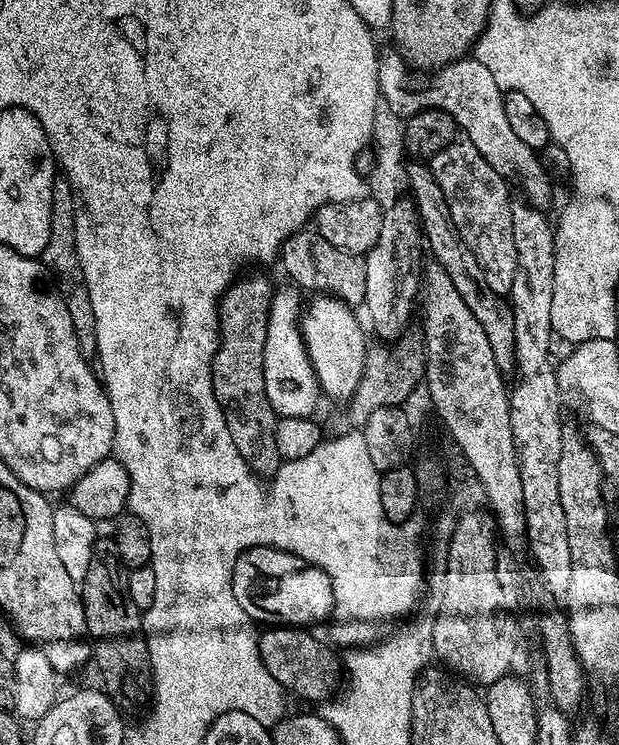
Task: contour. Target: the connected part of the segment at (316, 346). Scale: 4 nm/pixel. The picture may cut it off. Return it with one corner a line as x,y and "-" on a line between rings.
316,294
307,301
300,318
300,332
304,336
304,348
312,363
321,393
332,400
348,402
359,382
364,367
366,345
360,320
353,309
332,296

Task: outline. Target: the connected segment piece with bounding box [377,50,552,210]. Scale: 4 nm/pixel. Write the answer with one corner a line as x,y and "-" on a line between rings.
391,51
379,57
377,66
380,95
383,103
388,103
389,110
399,118
407,118
431,108
450,114
457,129
476,147
478,154
482,154
482,158
486,158
486,162
494,166
494,170
498,170
506,178
520,176
520,188
524,191
523,199
527,203
533,208
547,209
547,204
552,200
549,173
541,163
537,149
526,146
526,142
515,136
510,121
506,118
504,92
494,82
493,74
482,66
482,62
475,58
453,60
451,64
433,71
429,75
432,77
421,88
403,88
400,80
407,78
410,68
399,51

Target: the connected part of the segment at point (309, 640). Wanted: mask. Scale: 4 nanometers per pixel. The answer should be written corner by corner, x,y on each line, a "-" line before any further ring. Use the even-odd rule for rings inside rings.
291,626
265,627
258,636
260,641
260,657
262,658
262,666
266,666
270,678
274,678
274,682
281,684
284,687
285,693
292,695
293,692
294,695
301,696
304,700
323,702
329,699
341,687
342,660
339,655
336,657
318,637
311,636
310,633
311,631
303,628
293,628

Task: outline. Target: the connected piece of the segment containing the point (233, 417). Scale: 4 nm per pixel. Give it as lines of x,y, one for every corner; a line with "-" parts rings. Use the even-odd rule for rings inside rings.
243,276
233,280
220,297
220,345
212,359
212,389
238,454
257,476
271,478
282,467
282,461
274,438
278,417
270,406
270,398
266,398
262,354
266,350
266,322
274,284
264,276

